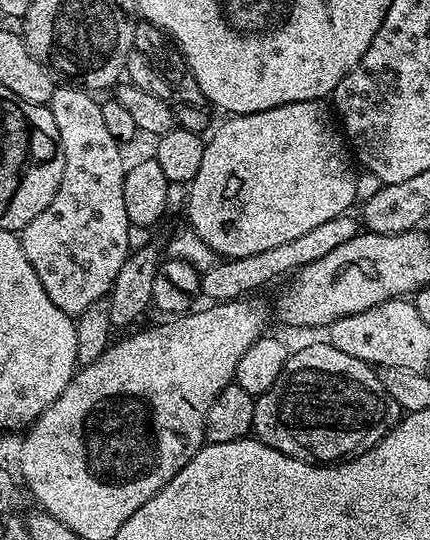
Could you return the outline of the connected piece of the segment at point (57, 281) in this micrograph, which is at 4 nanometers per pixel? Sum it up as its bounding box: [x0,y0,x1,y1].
[20,87,132,318]

